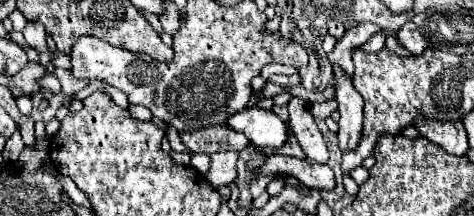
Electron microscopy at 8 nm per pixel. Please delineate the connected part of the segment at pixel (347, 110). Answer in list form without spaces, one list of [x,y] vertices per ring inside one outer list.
[[[333,65],[333,87],[335,87],[335,101],[339,103],[337,111],[341,113],[339,119],[339,147],[341,151],[349,151],[357,147],[361,137],[361,123],[363,123],[363,97],[353,87],[351,77],[339,67]]]

